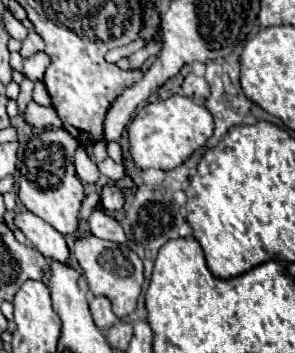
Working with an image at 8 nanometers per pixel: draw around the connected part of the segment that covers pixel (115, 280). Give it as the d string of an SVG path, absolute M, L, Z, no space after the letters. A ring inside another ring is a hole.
M81 236L75 242L73 256L77 258L79 266L83 268L91 292L95 296L107 296L113 304L113 312L119 318L135 312L137 298L143 288L143 262L139 260L139 256L133 250L129 250L127 246L119 246L115 242L101 240L97 236Z

